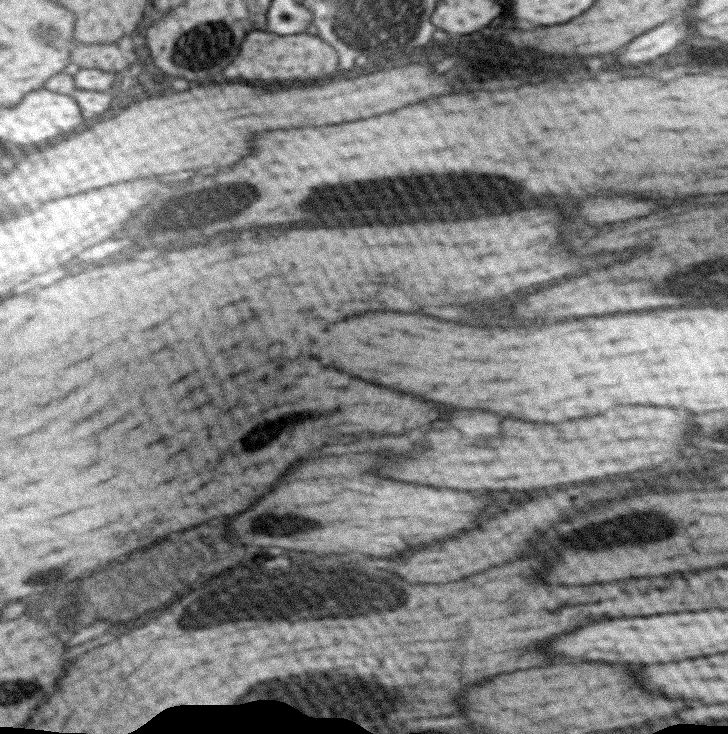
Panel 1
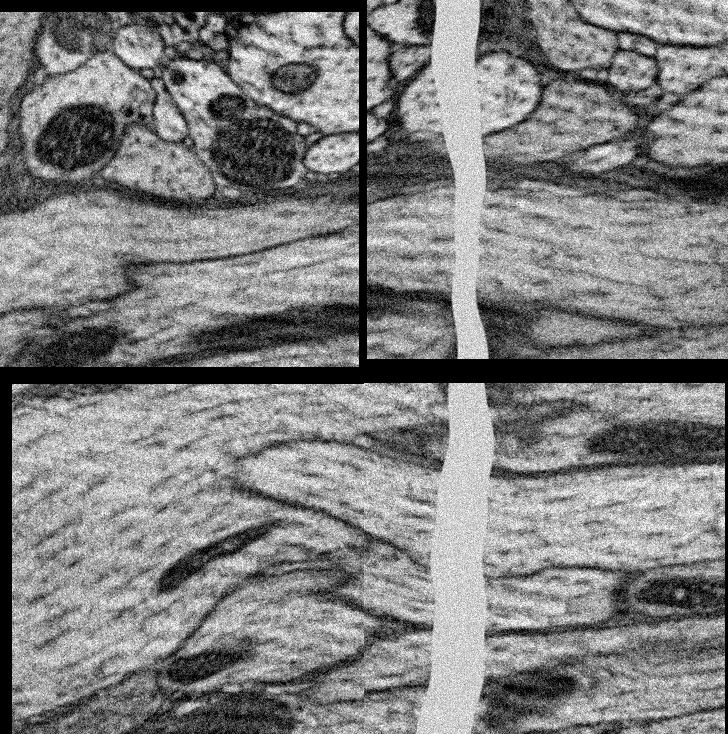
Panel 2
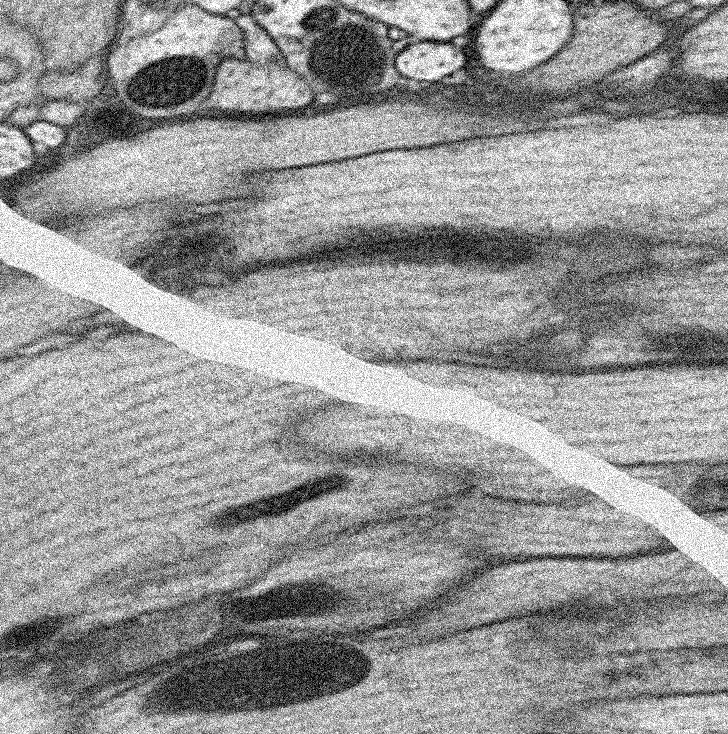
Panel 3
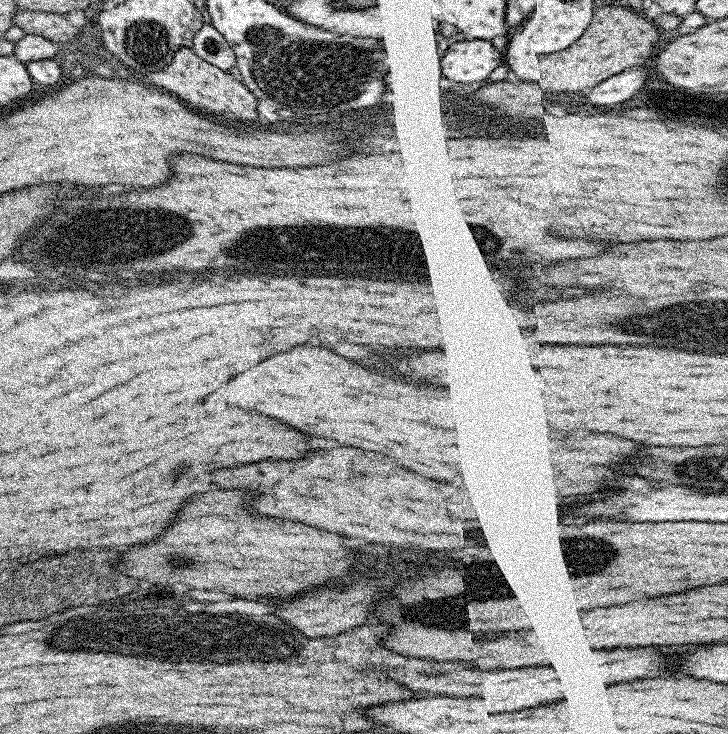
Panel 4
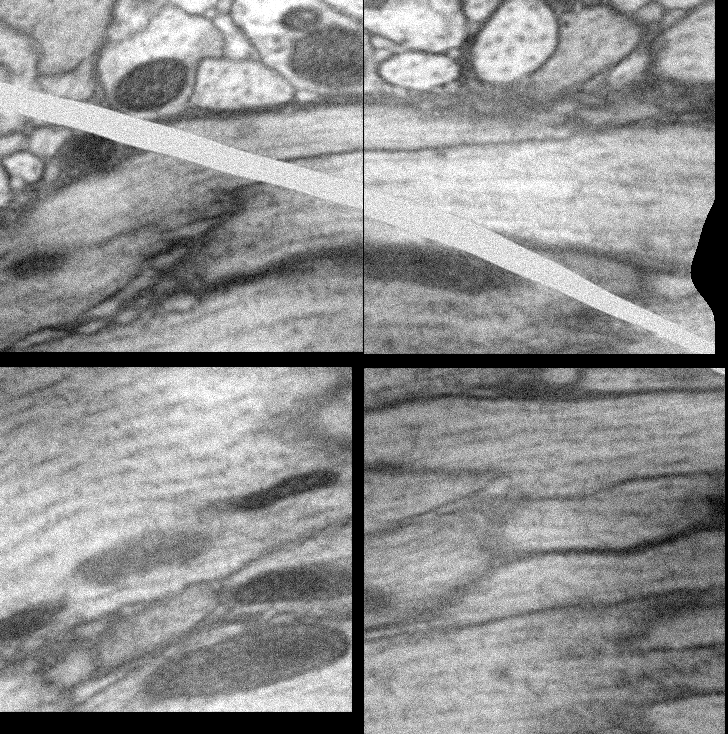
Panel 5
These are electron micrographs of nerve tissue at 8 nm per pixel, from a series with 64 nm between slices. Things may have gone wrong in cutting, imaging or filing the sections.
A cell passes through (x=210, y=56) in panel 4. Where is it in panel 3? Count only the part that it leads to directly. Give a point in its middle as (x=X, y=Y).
(x=259, y=47)

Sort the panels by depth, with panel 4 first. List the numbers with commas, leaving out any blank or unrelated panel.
4, 1, 2, 3, 5

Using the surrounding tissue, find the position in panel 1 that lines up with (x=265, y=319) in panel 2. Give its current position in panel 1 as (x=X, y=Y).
(x=391, y=186)

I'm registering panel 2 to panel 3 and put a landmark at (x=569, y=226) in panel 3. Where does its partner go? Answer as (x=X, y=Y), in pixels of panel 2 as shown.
(x=523, y=286)

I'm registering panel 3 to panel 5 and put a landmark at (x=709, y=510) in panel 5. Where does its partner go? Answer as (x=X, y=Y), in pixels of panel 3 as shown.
(x=720, y=493)

